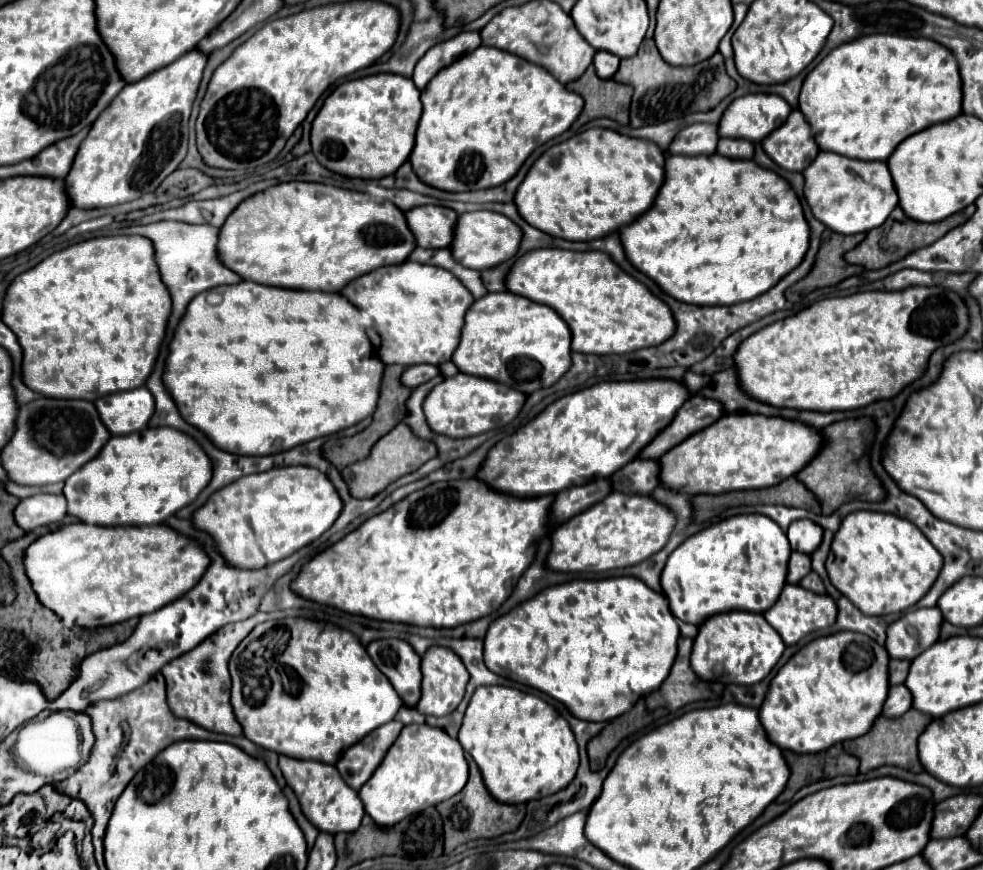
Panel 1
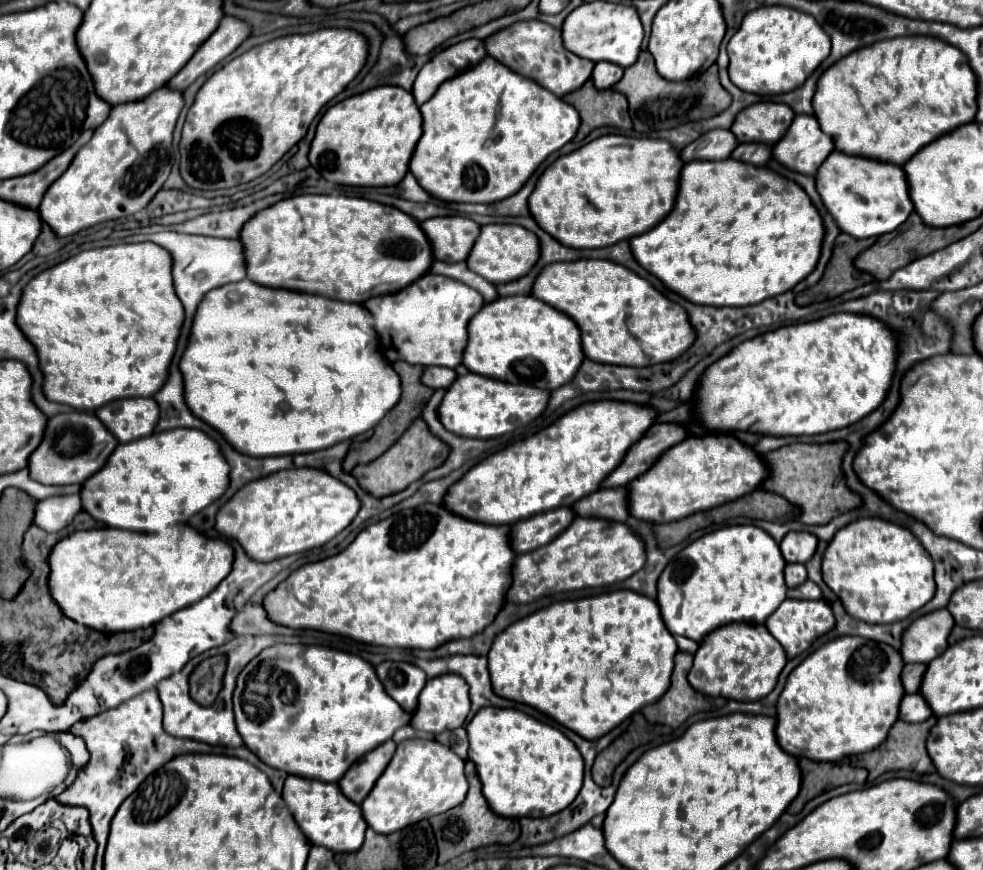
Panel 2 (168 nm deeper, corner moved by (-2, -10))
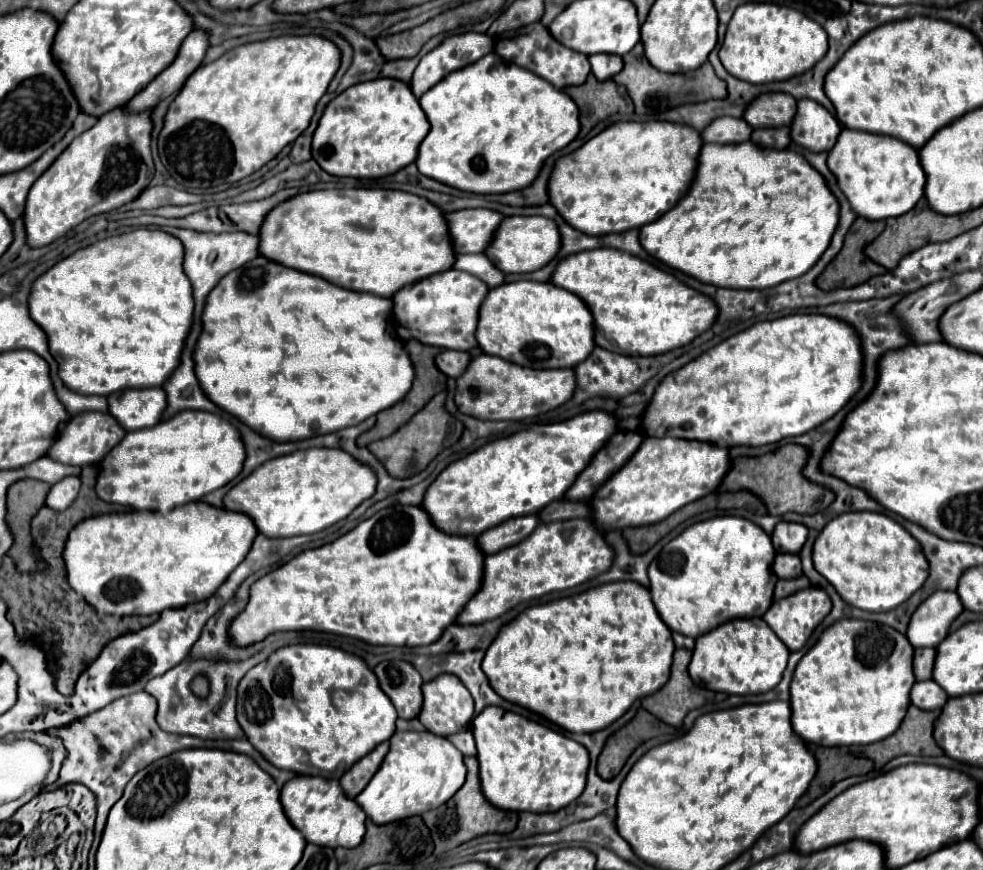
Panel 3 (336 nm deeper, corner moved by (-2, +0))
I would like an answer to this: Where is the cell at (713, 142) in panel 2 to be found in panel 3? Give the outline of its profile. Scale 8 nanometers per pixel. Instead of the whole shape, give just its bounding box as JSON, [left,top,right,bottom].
[701,116,753,144]

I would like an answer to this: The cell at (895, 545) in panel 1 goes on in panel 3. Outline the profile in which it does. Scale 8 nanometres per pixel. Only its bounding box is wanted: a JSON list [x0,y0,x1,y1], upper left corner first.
[813,512,929,612]

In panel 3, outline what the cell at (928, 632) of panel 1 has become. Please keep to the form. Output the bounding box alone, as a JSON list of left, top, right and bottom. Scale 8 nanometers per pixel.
[907,592,963,648]

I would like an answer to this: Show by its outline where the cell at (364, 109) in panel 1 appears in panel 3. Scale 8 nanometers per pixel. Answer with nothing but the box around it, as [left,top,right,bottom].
[313,78,429,178]

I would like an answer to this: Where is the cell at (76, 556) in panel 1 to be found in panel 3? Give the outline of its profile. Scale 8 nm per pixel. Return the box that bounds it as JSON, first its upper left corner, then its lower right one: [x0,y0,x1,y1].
[63,502,257,616]

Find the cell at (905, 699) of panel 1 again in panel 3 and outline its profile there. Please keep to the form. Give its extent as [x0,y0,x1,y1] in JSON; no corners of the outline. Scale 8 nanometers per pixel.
[911,680,947,710]

